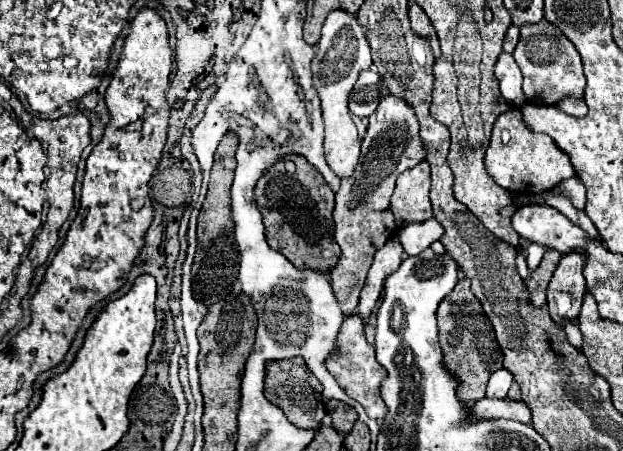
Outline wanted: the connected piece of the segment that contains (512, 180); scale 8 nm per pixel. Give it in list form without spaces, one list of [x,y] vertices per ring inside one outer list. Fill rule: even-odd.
[[[516,107],[508,109],[508,113],[502,113],[502,117],[496,119],[490,145],[484,155],[486,173],[506,191],[512,195],[540,195],[542,191],[550,191],[560,181],[574,177],[574,169],[570,165],[570,159],[550,141],[550,137],[542,133],[530,133],[526,125],[522,125],[522,115]]]

